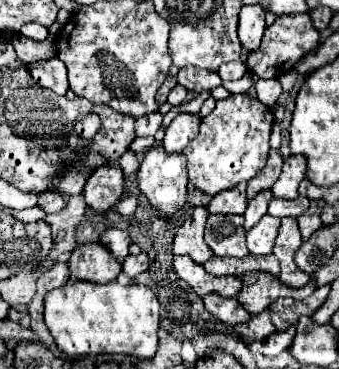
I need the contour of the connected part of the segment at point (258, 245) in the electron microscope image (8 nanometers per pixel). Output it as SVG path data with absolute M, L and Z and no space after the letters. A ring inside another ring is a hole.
M263 215L263 219L247 231L247 247L253 255L267 255L273 251L273 243L277 237L281 219L275 219L273 215Z

